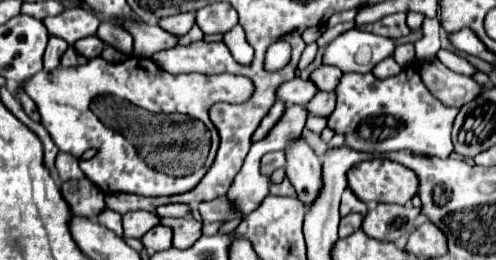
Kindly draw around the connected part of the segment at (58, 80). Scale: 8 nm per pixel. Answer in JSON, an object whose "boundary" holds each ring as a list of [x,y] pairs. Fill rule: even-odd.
{"boundary":[[[96,56],[88,60],[86,64],[62,68],[58,66],[52,72],[38,72],[22,82],[24,92],[34,100],[40,122],[50,132],[54,144],[58,144],[58,150],[68,152],[78,158],[80,170],[104,192],[104,194],[116,194],[116,192],[133,193],[140,196],[170,196],[170,194],[182,194],[192,190],[206,170],[210,168],[210,160],[206,158],[204,166],[198,168],[190,176],[172,178],[164,172],[158,172],[150,168],[136,148],[116,130],[116,124],[124,124],[124,120],[116,120],[116,114],[110,116],[114,106],[118,104],[118,98],[126,98],[138,108],[144,108],[148,112],[178,112],[186,114],[190,118],[206,118],[208,108],[216,102],[210,100],[212,88],[218,86],[218,102],[228,104],[242,104],[254,94],[254,84],[246,76],[236,74],[170,74],[150,58],[126,58],[124,62],[112,64],[106,62],[102,56]],[[106,106],[110,108],[110,114],[106,114]],[[88,148],[96,148],[98,154],[90,160],[82,160],[82,154]]]}

